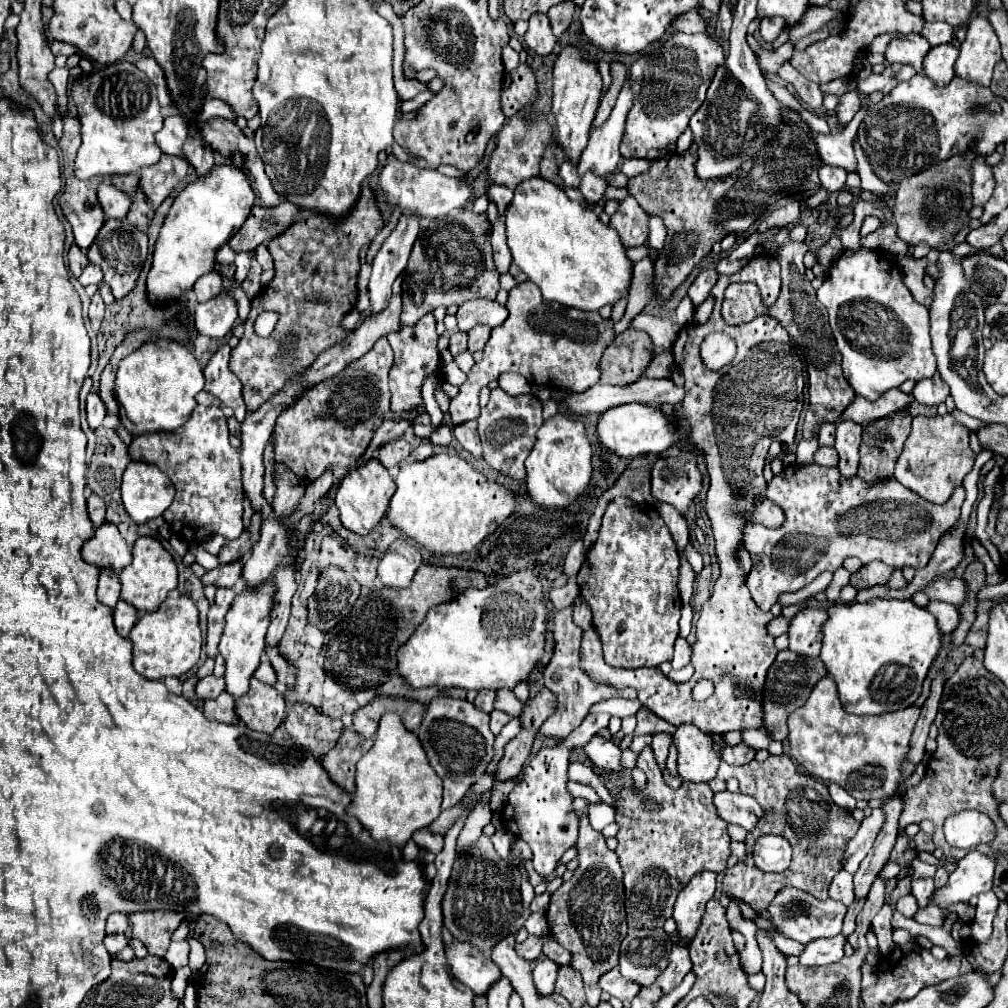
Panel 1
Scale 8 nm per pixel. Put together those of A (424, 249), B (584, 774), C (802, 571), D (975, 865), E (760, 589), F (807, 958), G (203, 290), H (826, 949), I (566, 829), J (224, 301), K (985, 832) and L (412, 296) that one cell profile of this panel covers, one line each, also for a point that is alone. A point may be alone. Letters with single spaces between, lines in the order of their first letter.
A L
B
C E
D
F H
G
I
J
K

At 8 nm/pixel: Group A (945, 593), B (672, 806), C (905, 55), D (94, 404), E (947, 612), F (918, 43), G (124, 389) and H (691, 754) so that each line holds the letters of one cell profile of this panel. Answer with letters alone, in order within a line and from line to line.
A
B
C F
D
E
G
H

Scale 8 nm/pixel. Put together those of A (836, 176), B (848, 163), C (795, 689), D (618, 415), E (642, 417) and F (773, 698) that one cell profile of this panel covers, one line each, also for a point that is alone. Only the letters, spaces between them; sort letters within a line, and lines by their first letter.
A
B
C F
D E

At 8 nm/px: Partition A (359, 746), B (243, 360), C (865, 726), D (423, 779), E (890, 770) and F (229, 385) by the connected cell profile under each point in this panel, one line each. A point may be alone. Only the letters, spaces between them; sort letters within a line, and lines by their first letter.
A
B
C E
D
F

